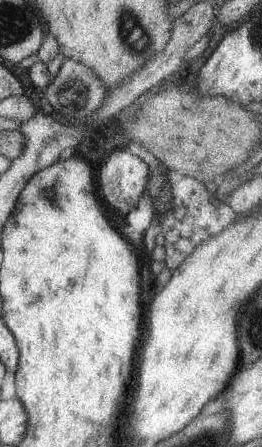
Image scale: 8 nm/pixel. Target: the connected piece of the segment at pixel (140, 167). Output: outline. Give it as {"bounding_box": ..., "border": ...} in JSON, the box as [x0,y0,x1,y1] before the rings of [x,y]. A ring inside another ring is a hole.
{"bounding_box":[99,149,150,216],"border":[[[127,149],[115,151],[99,168],[99,196],[121,216],[127,216],[145,192],[150,176],[146,162]]]}

